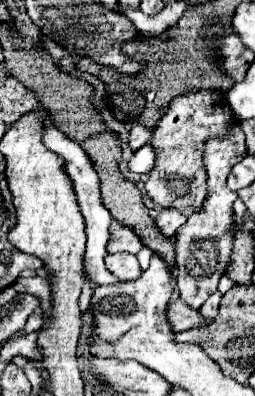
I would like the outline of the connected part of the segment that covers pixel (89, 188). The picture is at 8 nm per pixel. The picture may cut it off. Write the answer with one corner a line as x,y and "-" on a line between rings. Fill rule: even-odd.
48,124
44,128
44,146
48,146
48,150
54,150
54,154
60,154
64,158
64,170
68,170
70,178
72,178
72,184
74,184
74,190
76,190
76,202
80,206
80,214
84,218
84,224
86,224
86,236
88,236
88,242
86,242
86,254
84,254
84,278
94,282
94,284
100,284
100,286
108,286
108,284
116,284
116,276
108,274
106,266
104,266
104,256
106,256
106,242
108,242
108,222
112,222
112,216
108,214
108,210
104,210
102,206
100,196
100,181
96,176
96,170
88,158
88,154
80,148
78,142
70,140
68,136
60,134
52,124

